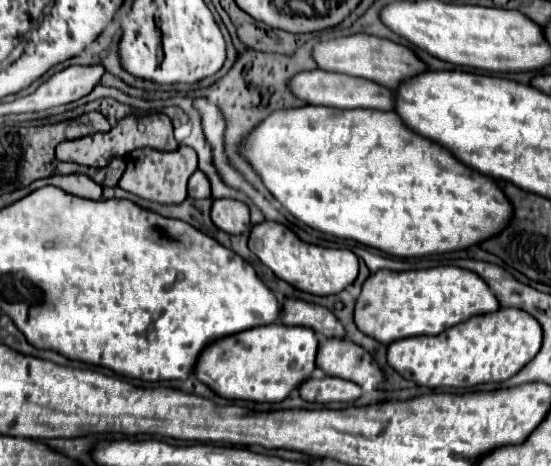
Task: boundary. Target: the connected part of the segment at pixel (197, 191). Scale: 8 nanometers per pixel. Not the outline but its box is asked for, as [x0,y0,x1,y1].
[189,170,211,200]

